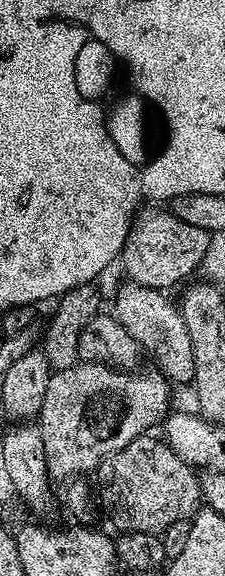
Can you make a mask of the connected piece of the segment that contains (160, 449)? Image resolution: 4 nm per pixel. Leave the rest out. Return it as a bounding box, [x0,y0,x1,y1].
[95,434,203,534]

